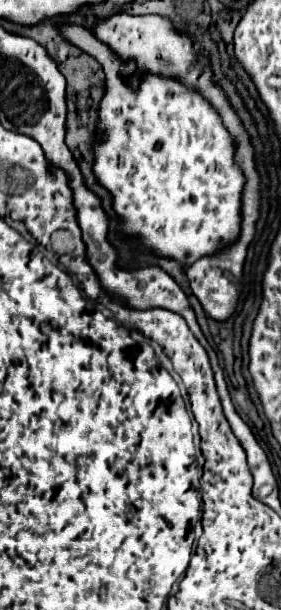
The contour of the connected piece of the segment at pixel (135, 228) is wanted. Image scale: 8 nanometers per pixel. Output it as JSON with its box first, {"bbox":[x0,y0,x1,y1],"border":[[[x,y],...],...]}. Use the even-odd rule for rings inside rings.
{"bbox":[57,22,243,262],"border":[[[71,22],[57,26],[61,36],[81,46],[83,52],[99,60],[107,76],[107,92],[101,100],[99,110],[99,142],[95,144],[95,166],[93,172],[97,180],[113,194],[113,208],[121,216],[121,230],[125,234],[135,234],[141,242],[159,256],[173,256],[181,262],[195,262],[205,254],[213,254],[221,244],[231,244],[239,236],[239,210],[241,210],[241,190],[243,174],[233,162],[233,142],[225,126],[219,120],[219,114],[213,106],[195,90],[187,90],[177,80],[163,76],[143,76],[139,90],[133,92],[123,82],[135,66],[131,62],[121,62],[109,46],[99,42],[87,28],[81,28]]]}

